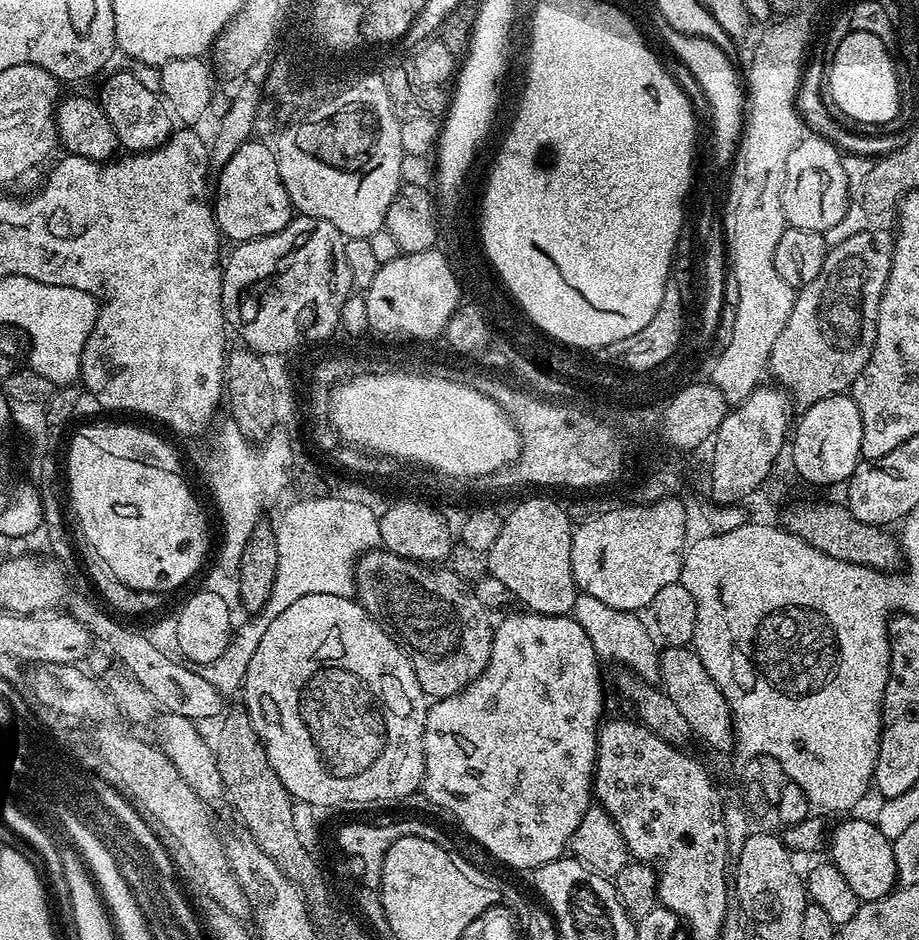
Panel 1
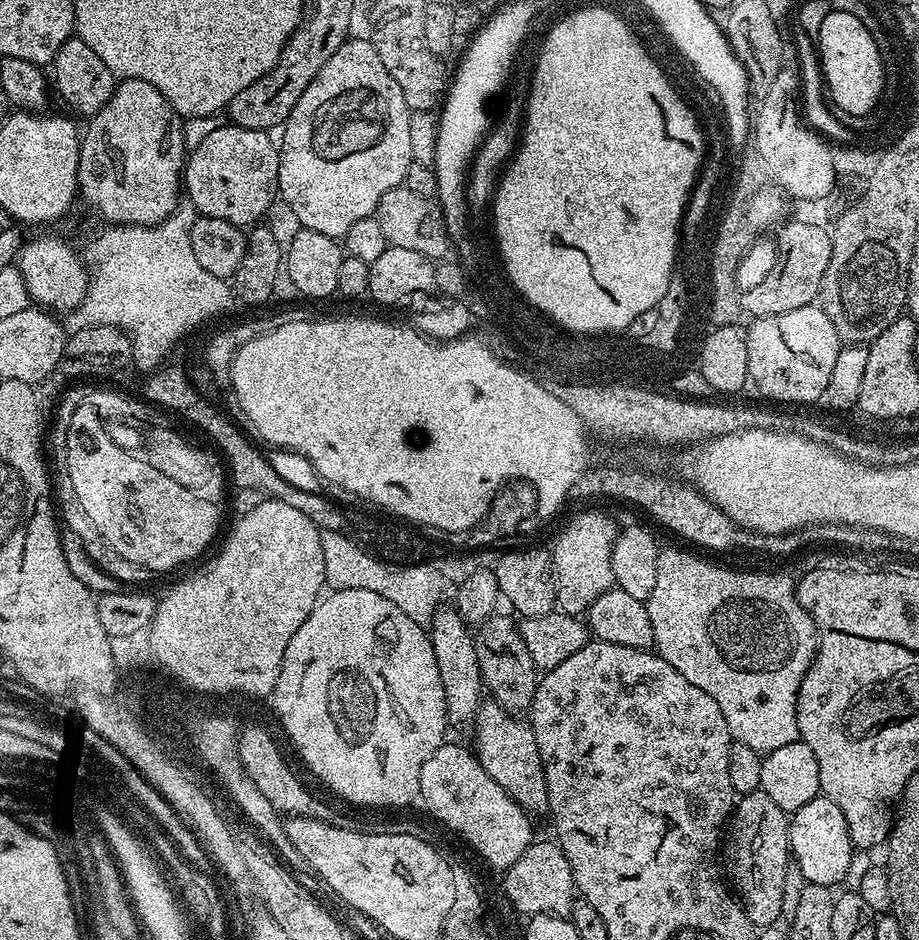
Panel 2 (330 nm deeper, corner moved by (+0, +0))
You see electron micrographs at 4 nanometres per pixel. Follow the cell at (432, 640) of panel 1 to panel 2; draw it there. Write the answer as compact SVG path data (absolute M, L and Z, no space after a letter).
M495 702L481 703L476 712L476 748L474 755L479 760L482 770L518 802L529 814L548 812L548 791L546 790L546 774L542 766L542 758L538 750L538 742L534 738L531 723L520 721L521 717L509 714Z

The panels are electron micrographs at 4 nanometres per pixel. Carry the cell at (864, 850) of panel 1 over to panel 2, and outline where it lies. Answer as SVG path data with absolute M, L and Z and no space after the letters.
M824 795L815 796L806 806L791 813L788 825L788 847L791 859L802 870L809 884L836 886L844 879L853 854L852 839L842 818L842 810Z

